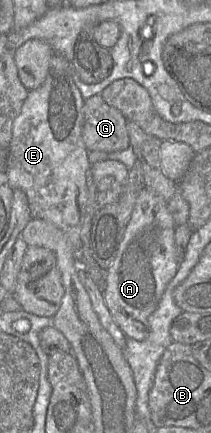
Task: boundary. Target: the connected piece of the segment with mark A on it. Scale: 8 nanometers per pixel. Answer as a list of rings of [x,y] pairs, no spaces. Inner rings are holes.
[[[144,187],[137,196],[116,257],[104,277],[105,303],[127,338],[143,341],[149,336],[149,317],[177,273],[175,228],[168,202]]]

